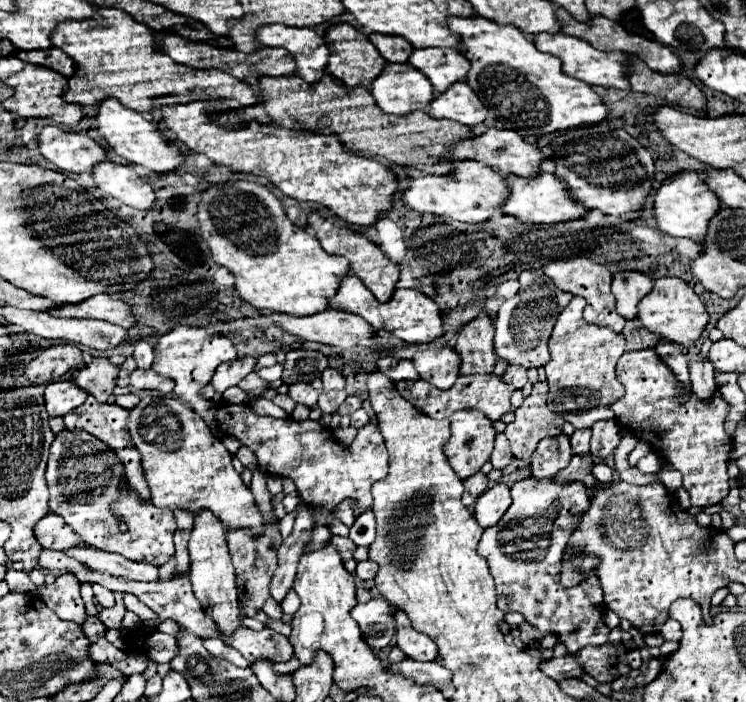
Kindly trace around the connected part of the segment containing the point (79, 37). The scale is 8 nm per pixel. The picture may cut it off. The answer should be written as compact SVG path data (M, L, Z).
M102 7L98 9L98 19L84 19L82 23L60 23L54 31L54 47L68 53L78 65L74 77L68 79L68 91L64 95L66 103L98 105L104 99L114 97L130 109L150 113L154 107L152 99L214 89L214 81L218 81L218 87L214 91L226 91L226 99L236 99L244 107L260 103L260 97L250 85L224 71L198 71L166 57L166 53L162 53L158 47L156 33L144 23L134 21L126 11L120 9Z

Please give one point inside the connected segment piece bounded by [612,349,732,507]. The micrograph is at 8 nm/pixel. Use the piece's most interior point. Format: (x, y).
(691, 437)

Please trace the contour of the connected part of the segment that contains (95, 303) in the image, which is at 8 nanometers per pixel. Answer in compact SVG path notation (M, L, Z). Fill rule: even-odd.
M94 295L94 299L86 299L86 303L78 303L78 307L58 307L50 311L54 317L68 317L68 319L102 319L120 327L134 327L136 317L132 307L110 295Z

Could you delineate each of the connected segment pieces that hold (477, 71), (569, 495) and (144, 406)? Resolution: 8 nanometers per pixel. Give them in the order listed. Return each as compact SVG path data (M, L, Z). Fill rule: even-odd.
M450 17L448 27L462 37L462 47L466 49L466 57L472 63L466 83L476 91L476 95L482 99L482 103L488 109L490 123L496 123L504 129L514 129L514 131L526 131L530 141L536 141L542 135L550 135L554 131L566 131L566 129L576 129L576 127L586 127L586 125L596 125L608 119L610 109L604 105L602 97L594 93L594 89L588 83L570 79L568 75L562 73L562 61L554 55L542 53L536 49L536 45L514 25L498 25L490 19L484 17Z
M522 479L512 485L512 505L506 515L498 527L484 531L478 545L478 553L486 557L496 581L498 609L522 613L540 631L536 641L554 635L566 645L568 653L576 653L582 645L602 645L610 633L602 621L604 607L598 583L594 589L566 589L560 585L562 551L586 507L590 507L590 497L582 483L556 485L554 479Z
M146 397L130 411L128 429L142 455L142 467L156 507L182 509L192 515L208 509L222 521L226 531L250 529L254 537L262 535L262 515L250 487L244 485L232 467L232 455L190 407L178 399Z

